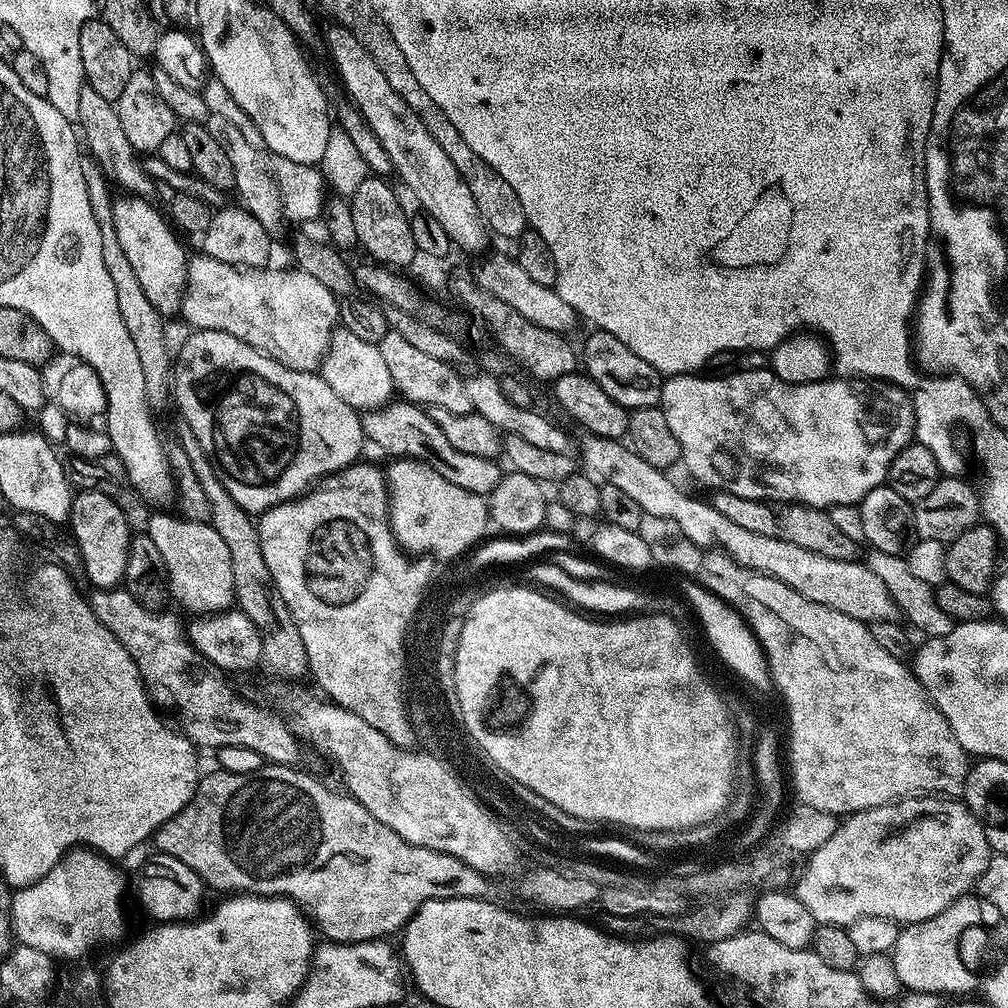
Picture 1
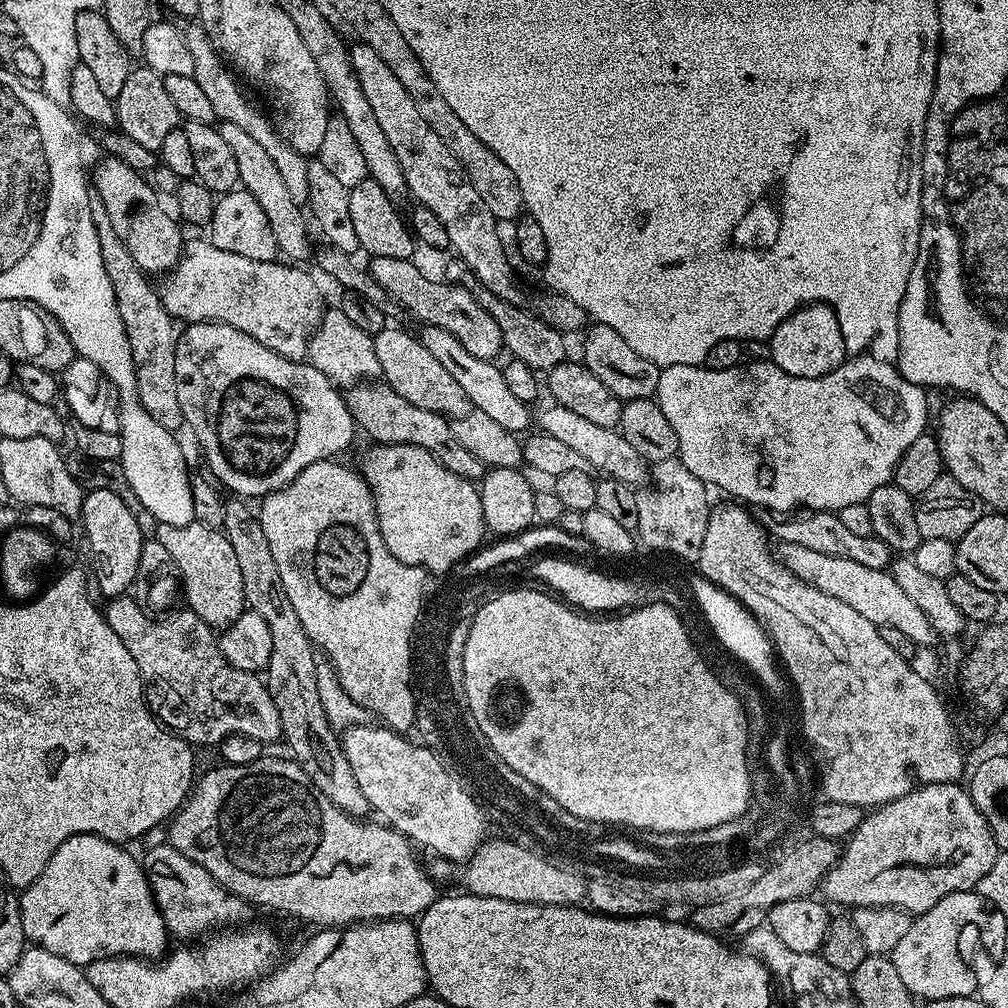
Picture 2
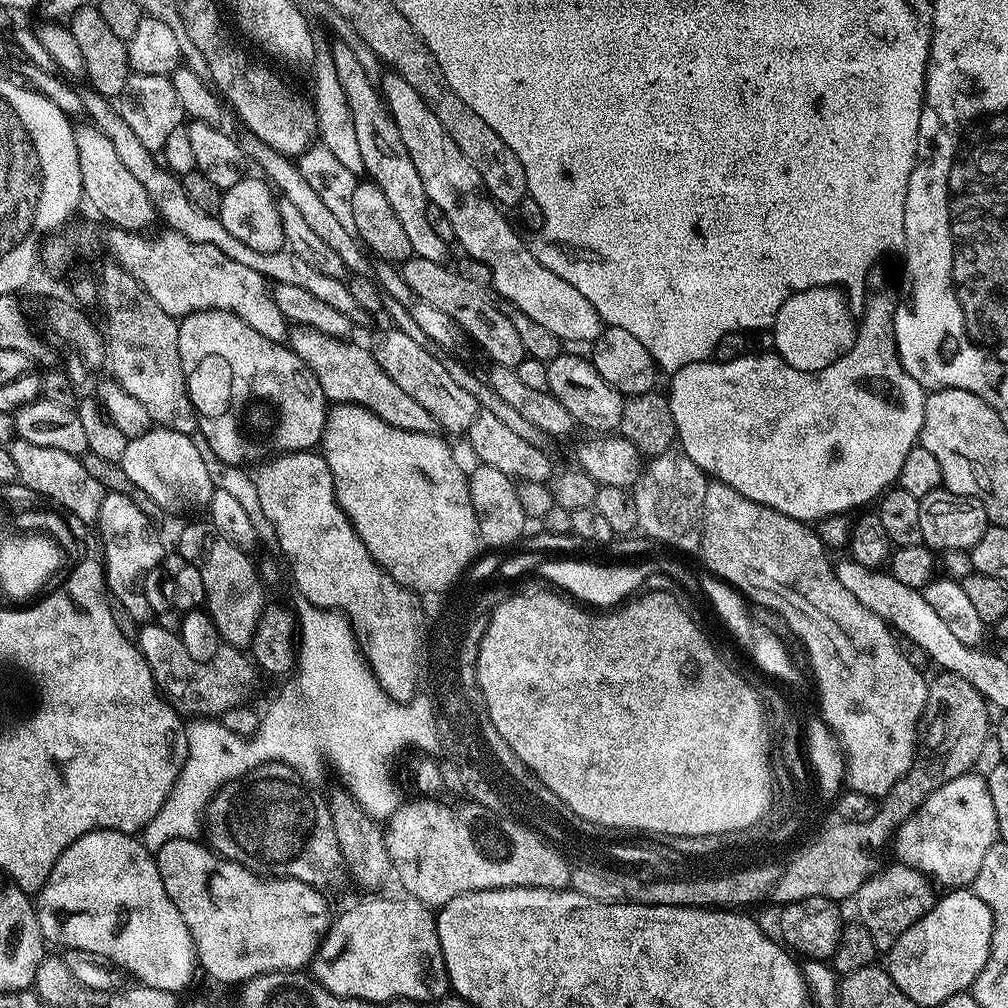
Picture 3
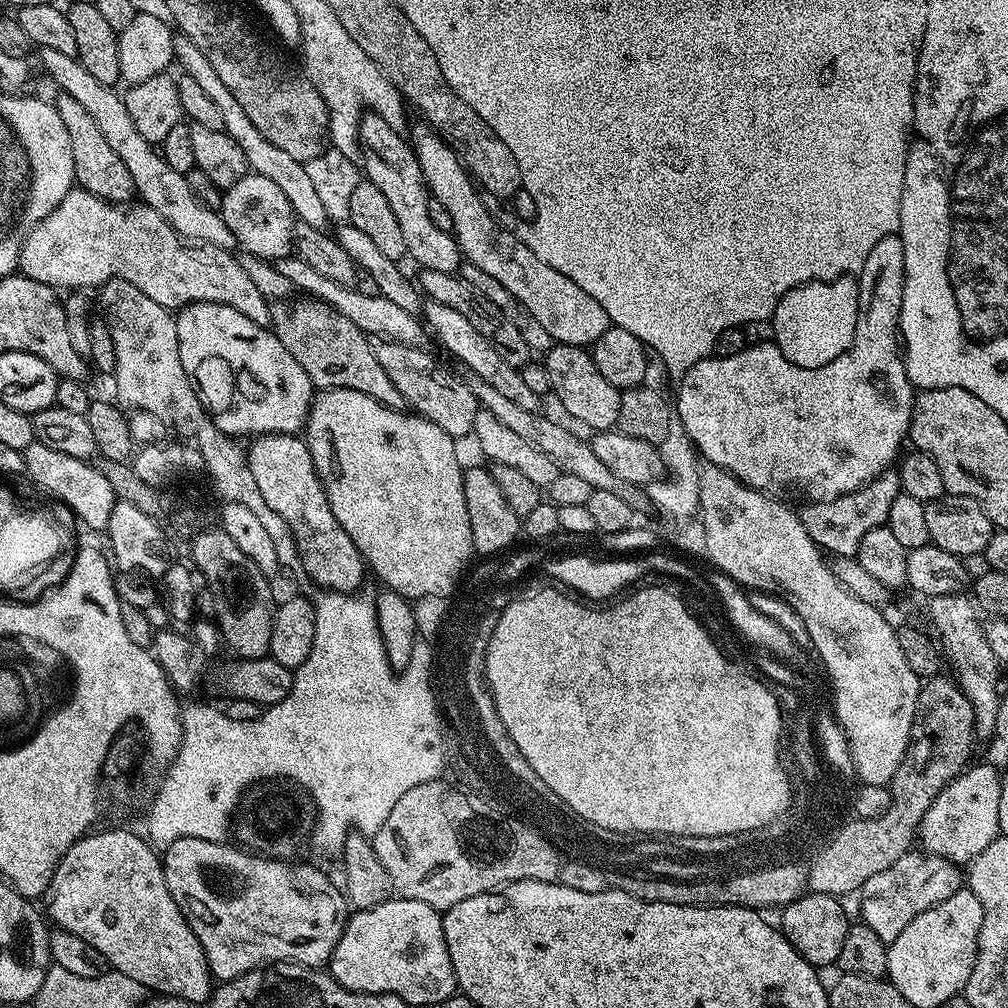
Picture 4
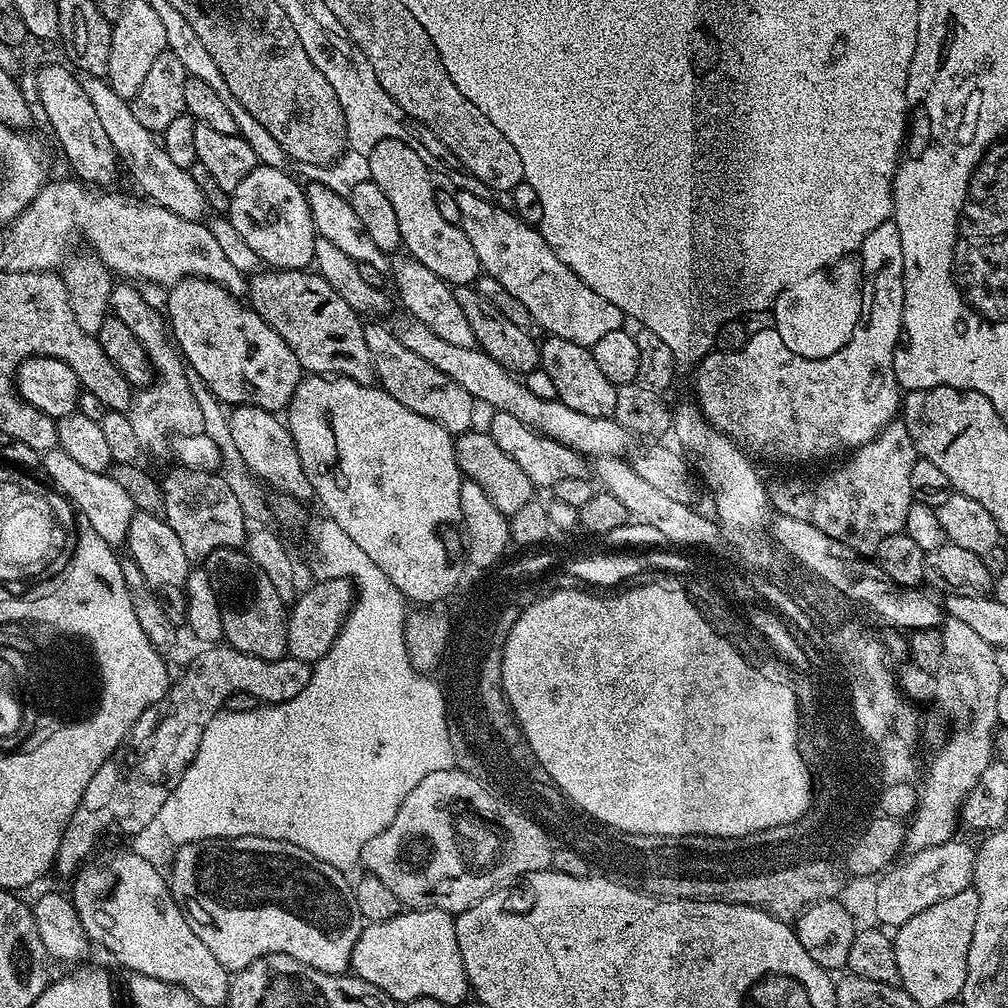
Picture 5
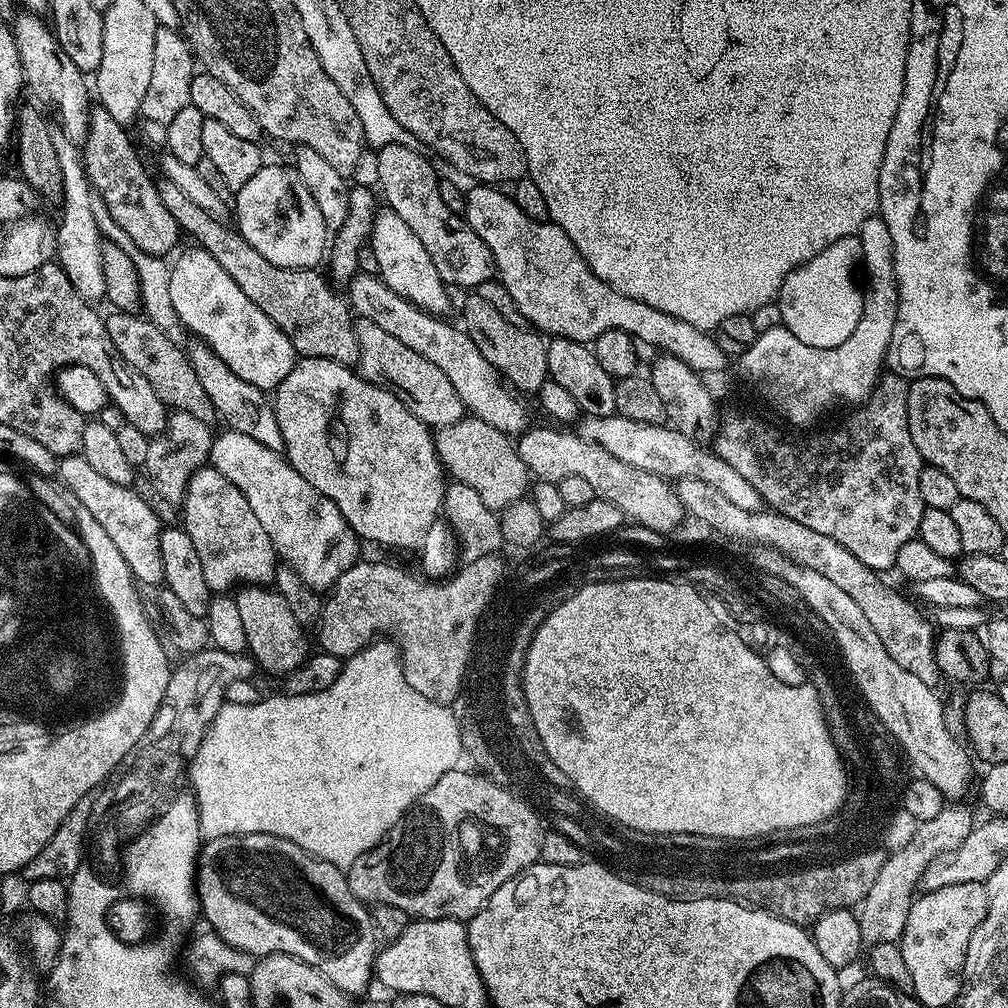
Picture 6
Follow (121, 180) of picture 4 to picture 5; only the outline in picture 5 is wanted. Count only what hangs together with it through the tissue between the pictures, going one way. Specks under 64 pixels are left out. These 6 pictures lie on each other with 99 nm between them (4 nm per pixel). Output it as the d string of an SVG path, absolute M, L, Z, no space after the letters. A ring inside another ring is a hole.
M48 64L36 76L36 96L40 99L40 108L44 111L44 116L48 119L48 124L52 127L52 132L56 135L69 166L72 167L71 175L88 186L111 185L108 183L115 178L116 168L118 169L115 148L110 144L109 135L102 130L102 125L98 122L94 105L80 84L81 77L71 67L61 64Z

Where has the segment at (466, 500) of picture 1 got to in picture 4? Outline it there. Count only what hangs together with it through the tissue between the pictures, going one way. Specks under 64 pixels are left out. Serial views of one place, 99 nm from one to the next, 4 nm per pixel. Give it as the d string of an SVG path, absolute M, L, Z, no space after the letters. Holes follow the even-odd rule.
M325 388L313 399L312 408L308 412L308 422L302 429L303 439L310 450L310 458L314 458L314 466L318 478L324 487L330 510L334 510L334 518L350 534L350 542L358 546L364 556L365 565L384 583L383 587L390 592L396 592L405 600L411 602L414 598L429 596L429 594L450 594L450 586L456 586L452 574L448 574L446 560L440 560L440 550L444 554L444 534L470 534L470 514L466 510L466 490L464 489L464 468L460 464L460 456L456 453L457 441L442 426L430 422L425 416L417 416L408 410L387 408L382 402L370 398L370 394L362 394L358 390L345 388Z

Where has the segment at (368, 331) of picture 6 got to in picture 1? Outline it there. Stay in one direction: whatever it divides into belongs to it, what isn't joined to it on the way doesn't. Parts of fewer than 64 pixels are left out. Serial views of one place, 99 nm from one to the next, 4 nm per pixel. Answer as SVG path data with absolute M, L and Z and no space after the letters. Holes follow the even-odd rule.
M388 331L379 342L382 358L390 370L393 389L400 392L409 404L419 404L426 408L442 406L442 410L450 410L450 414L466 414L472 411L472 403L466 394L465 379L454 371L446 362L438 362L433 357L417 350L412 343L406 342L402 334Z

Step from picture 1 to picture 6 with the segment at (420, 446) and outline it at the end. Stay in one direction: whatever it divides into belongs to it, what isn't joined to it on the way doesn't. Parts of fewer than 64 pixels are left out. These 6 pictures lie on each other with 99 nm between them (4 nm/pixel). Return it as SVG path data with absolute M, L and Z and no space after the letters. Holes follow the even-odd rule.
M163 179L159 183L160 197L170 210L174 222L180 227L181 233L193 236L195 243L206 249L238 282L242 289L242 294L274 322L290 338L294 350L301 356L313 356L314 358L330 358L339 364L349 366L355 365L360 358L360 343L356 337L357 325L354 323L354 313L343 295L336 296L336 292L331 288L333 285L327 279L323 280L319 276L319 271L311 268L283 268L274 266L274 262L266 262L250 242L246 242L239 233L232 231L227 225L214 222L210 214L194 203L178 186L168 180Z

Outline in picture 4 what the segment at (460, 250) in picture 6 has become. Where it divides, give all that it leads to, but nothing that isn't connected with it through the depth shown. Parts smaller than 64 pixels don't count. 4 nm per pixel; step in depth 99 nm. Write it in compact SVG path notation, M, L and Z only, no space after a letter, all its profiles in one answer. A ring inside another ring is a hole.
M365 114L360 118L360 146L362 149L362 172L367 180L382 190L386 202L394 209L398 227L402 229L402 242L406 242L406 253L420 263L421 269L442 270L455 273L462 263L460 245L456 237L446 230L438 230L430 218L428 197L430 195L416 150L399 132L395 132L383 116Z

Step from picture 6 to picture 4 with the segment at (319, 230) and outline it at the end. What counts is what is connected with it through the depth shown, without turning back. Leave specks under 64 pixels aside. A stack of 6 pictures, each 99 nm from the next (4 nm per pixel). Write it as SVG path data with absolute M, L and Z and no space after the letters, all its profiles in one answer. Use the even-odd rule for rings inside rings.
M255 174L242 177L234 186L226 189L224 201L218 211L224 217L226 226L233 231L237 245L241 249L244 247L243 251L247 255L269 262L293 255L298 219L281 187L270 182L270 178Z

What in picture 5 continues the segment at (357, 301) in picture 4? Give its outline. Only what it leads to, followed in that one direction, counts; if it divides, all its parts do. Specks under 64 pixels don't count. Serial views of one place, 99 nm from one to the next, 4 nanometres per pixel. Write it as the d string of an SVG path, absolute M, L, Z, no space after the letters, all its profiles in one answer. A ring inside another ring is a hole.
M403 318L397 325L394 326L394 331L399 341L402 342L408 350L413 350L414 354L418 354L420 358L425 358L426 362L430 362L435 369L440 370L448 377L458 382L467 393L471 394L473 400L481 405L490 406L489 409L504 412L514 415L524 425L530 426L540 435L548 436L554 441L566 445L580 455L586 458L595 458L597 456L624 456L627 453L627 448L632 442L632 435L624 427L621 426L613 417L590 418L586 414L581 414L576 410L566 406L560 400L546 400L535 397L530 389L525 386L524 382L516 377L513 373L506 371L498 363L494 362L489 355L479 349L479 347L466 348L462 346L451 345L450 342L443 341L428 326L423 326L411 318Z

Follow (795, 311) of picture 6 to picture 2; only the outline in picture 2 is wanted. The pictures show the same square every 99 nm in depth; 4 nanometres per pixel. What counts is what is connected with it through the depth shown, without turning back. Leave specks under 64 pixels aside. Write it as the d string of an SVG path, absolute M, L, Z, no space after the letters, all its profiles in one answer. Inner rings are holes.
M826 304L804 305L790 318L786 318L768 342L772 362L791 377L818 378L832 373L848 358L845 335L837 314Z

